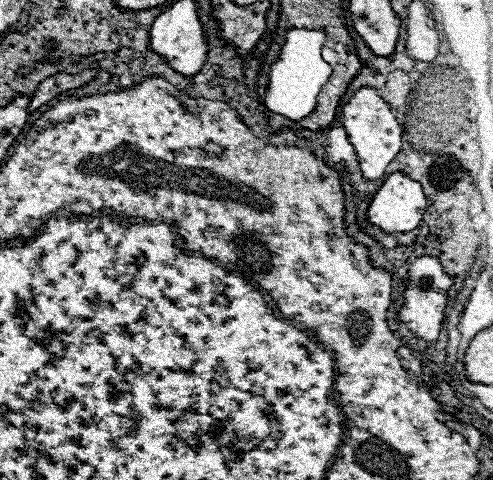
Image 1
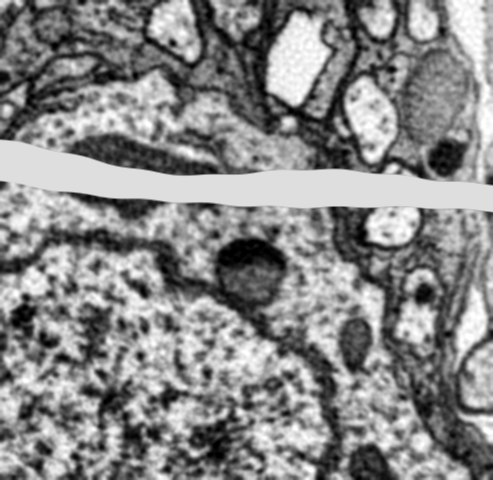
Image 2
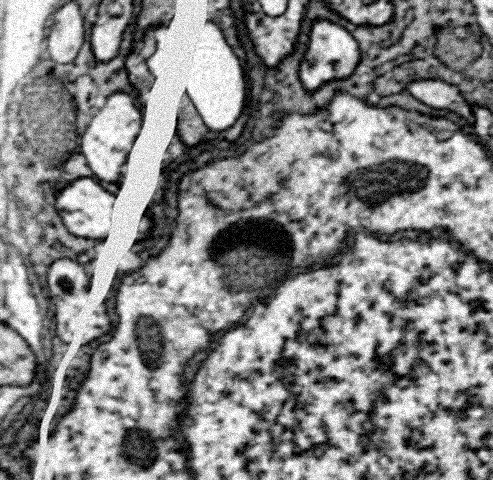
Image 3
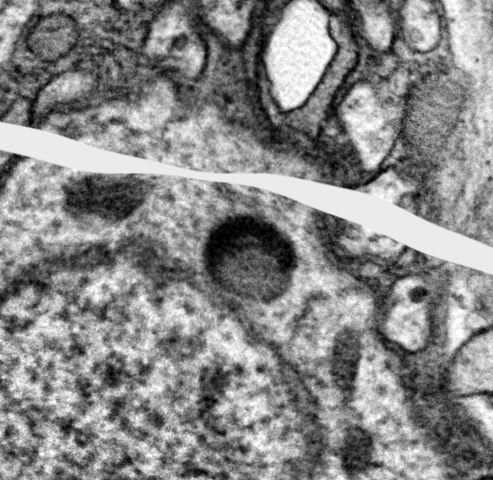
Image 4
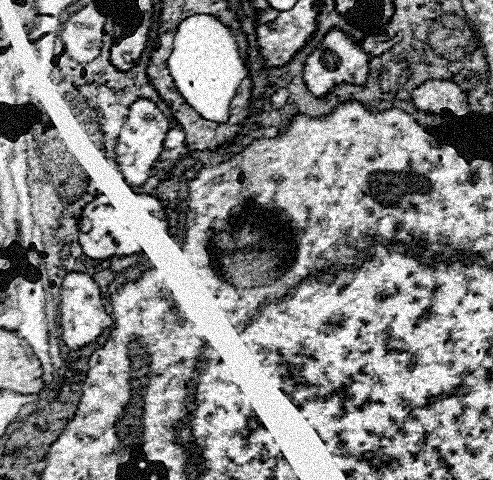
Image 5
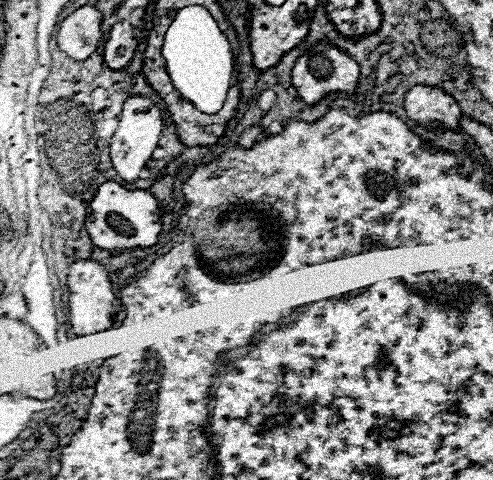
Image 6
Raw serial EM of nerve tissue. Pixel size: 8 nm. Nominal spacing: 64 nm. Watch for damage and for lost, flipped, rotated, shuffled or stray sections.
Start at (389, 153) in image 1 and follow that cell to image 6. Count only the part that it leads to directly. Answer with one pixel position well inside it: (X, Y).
(139, 125)

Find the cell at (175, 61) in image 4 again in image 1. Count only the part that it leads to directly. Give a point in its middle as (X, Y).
(178, 35)

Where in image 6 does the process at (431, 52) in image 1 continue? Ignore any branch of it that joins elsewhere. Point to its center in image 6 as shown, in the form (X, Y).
(78, 35)

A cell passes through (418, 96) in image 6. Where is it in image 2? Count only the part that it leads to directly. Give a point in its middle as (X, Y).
(60, 68)

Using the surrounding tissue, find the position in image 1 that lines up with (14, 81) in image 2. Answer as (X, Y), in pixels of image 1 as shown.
(13, 100)

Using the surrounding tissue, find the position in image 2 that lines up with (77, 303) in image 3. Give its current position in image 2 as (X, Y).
(410, 314)

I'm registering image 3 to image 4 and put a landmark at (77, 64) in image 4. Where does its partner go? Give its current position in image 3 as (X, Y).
(430, 76)

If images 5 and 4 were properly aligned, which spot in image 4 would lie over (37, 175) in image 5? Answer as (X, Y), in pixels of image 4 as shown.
(452, 150)

